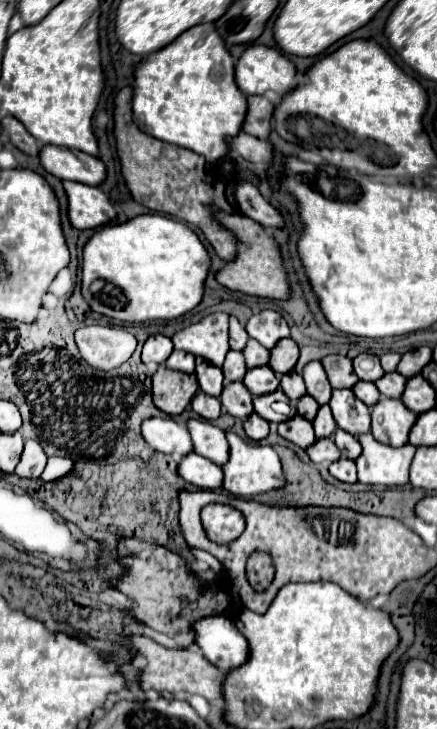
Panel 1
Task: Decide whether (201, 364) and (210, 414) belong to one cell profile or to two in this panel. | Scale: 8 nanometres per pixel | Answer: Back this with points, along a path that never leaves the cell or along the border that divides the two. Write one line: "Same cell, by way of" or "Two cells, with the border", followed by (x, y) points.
Two cells, with the border (200, 391), (207, 393), (212, 397), (219, 398)

